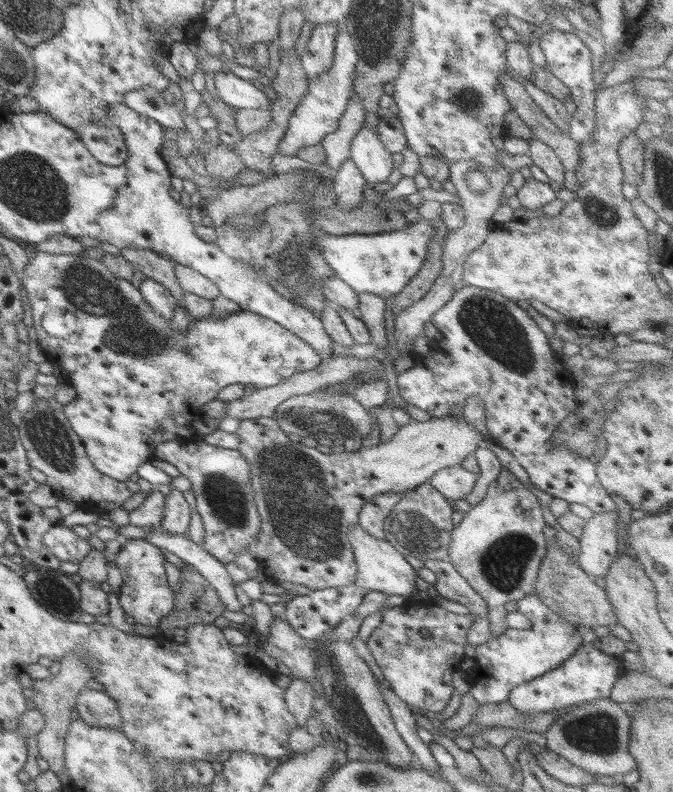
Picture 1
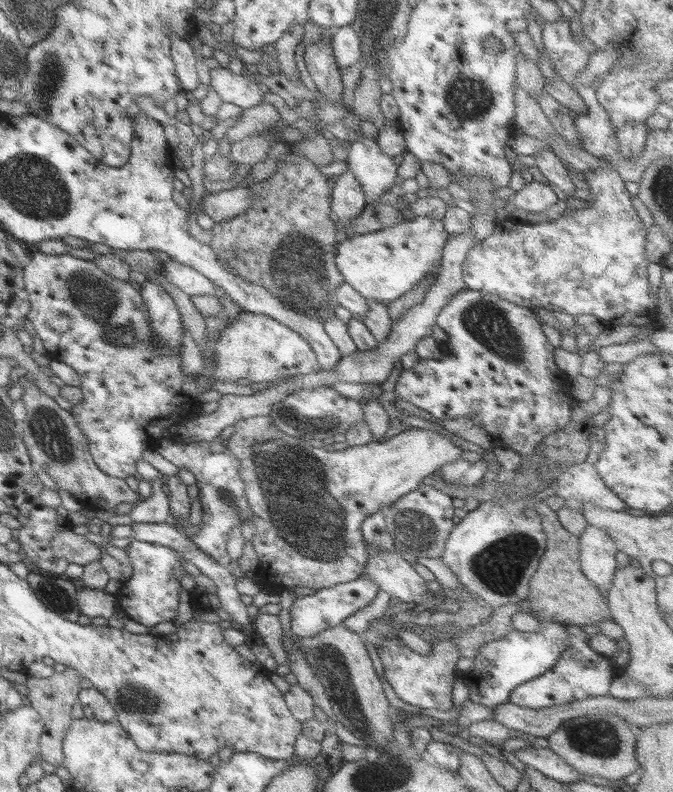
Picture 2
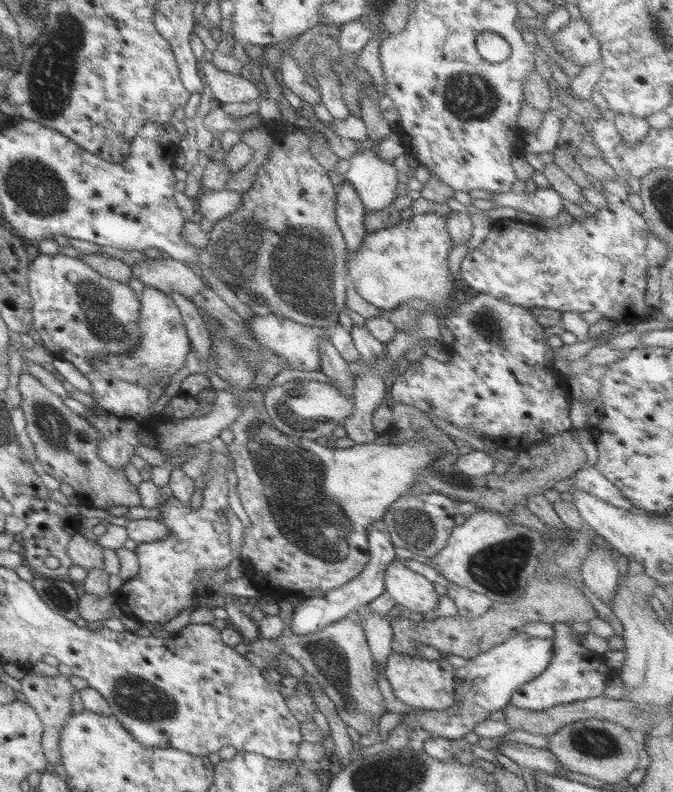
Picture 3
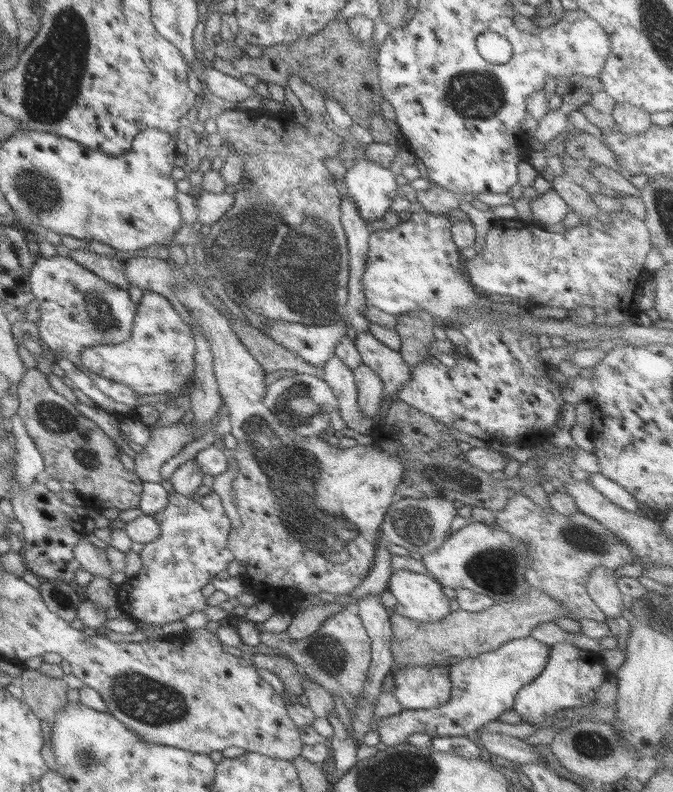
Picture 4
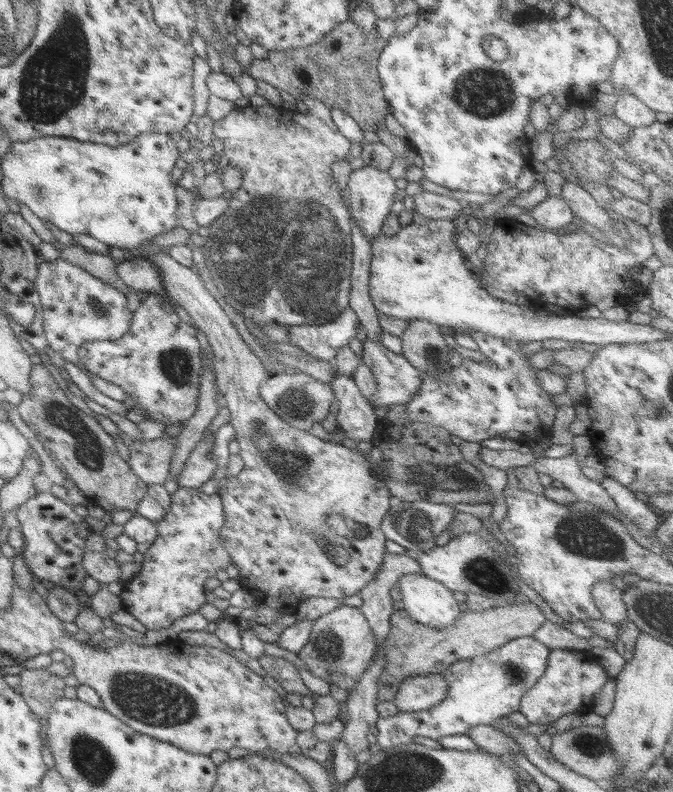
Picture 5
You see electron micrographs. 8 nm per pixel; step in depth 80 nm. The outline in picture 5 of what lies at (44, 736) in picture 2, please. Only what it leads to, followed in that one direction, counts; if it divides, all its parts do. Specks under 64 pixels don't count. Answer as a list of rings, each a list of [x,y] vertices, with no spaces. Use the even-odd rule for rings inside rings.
[[[45,668],[23,669],[19,674],[18,688],[29,710],[40,720],[55,699],[63,697],[65,685],[62,679],[50,675]]]

